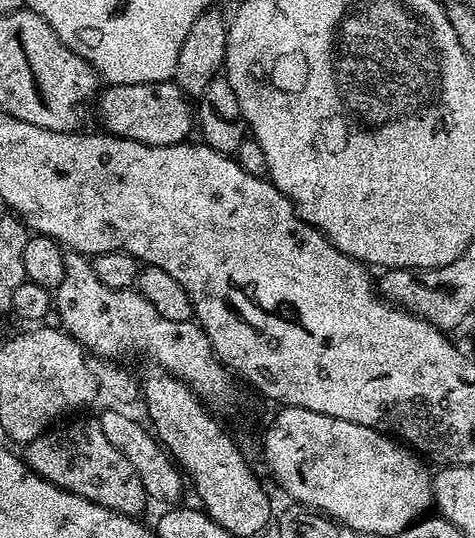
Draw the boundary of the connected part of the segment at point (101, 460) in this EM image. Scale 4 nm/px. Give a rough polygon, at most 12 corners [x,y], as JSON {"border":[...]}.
{"border":[[100,422],[24,444],[51,485],[140,516],[143,481]]}

